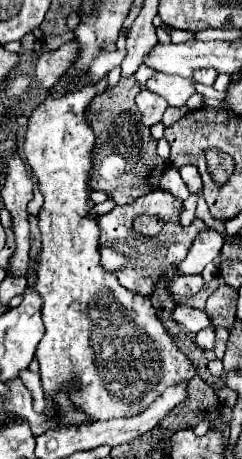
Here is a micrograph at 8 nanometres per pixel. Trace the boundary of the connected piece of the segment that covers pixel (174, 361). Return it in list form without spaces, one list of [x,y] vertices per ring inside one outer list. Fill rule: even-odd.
[[[106,79],[104,83],[100,83],[100,87],[84,87],[84,91],[76,91],[76,95],[64,95],[64,99],[56,99],[56,95],[50,95],[32,113],[24,139],[24,157],[38,177],[38,187],[44,197],[44,205],[38,213],[42,249],[36,281],[36,291],[42,297],[42,321],[46,327],[46,333],[36,349],[42,387],[46,393],[46,401],[52,407],[52,395],[66,389],[72,379],[78,379],[80,389],[68,387],[70,399],[84,413],[92,415],[94,421],[138,415],[156,401],[156,397],[160,397],[168,385],[176,381],[190,381],[196,375],[192,361],[176,347],[172,337],[162,327],[150,299],[124,289],[112,273],[100,267],[100,229],[96,227],[96,219],[86,217],[88,211],[94,207],[94,203],[88,199],[88,173],[92,167],[90,161],[94,135],[88,127],[88,121],[84,119],[84,111],[88,109],[92,97],[104,93],[104,89]]]

